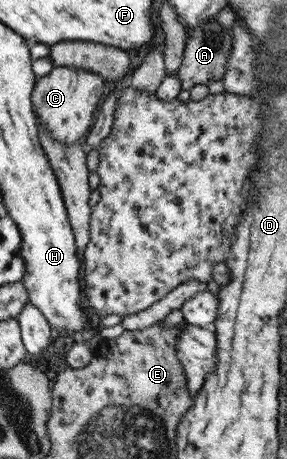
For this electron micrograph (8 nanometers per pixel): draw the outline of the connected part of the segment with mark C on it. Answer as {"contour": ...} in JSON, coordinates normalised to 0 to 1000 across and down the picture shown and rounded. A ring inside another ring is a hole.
{"contour":[[[188,146],[171,159],[118,176],[105,218],[129,270],[150,270],[174,296],[206,312],[286,312],[328,261],[341,227],[380,190],[359,168],[303,157],[300,150]]]}

